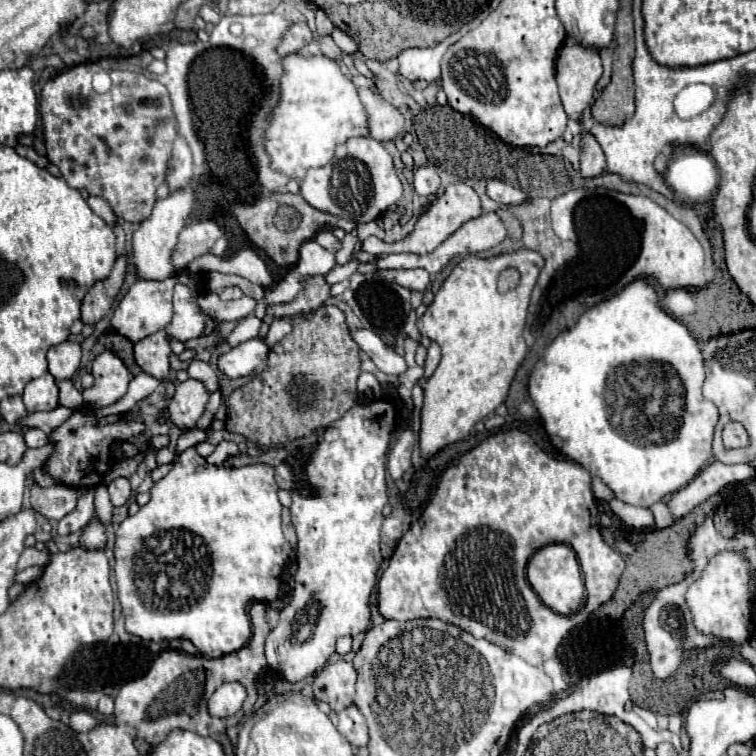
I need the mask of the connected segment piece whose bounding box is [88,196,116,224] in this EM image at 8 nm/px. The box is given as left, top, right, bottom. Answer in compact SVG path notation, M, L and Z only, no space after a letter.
M90 196L90 198L88 198L88 204L90 204L92 212L96 212L96 214L98 214L100 218L104 218L108 224L116 224L116 216L114 216L114 212L112 212L112 208L108 206L106 200L102 200L102 198L98 198L98 196Z

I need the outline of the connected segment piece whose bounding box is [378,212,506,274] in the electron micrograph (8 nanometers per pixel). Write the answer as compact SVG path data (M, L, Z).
M484 212L482 216L466 222L464 226L460 226L450 238L446 238L432 254L426 256L418 256L418 254L390 254L386 258L382 258L378 262L378 268L424 268L430 274L438 274L452 258L456 256L466 256L466 254L478 254L484 250L490 250L492 246L500 244L506 238L506 230L502 220L496 216L496 212Z

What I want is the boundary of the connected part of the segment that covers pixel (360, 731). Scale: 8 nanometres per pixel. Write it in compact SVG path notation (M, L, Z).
M348 706L342 712L338 712L338 732L354 746L354 748L362 748L368 744L370 736L368 736L368 726L364 716L360 714L360 710L356 706Z

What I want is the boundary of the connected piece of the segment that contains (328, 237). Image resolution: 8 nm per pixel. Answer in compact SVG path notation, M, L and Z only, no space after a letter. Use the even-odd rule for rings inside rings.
M332 232L317 233L316 242L323 248L326 248L326 250L330 250L330 252L337 252L338 248L340 248L340 242L332 236Z

